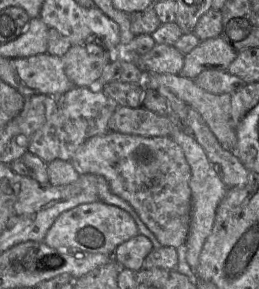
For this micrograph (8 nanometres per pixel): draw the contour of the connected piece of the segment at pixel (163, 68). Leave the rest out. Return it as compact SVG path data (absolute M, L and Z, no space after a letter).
M156 44L137 58L136 63L145 74L179 74L184 56L174 45Z

